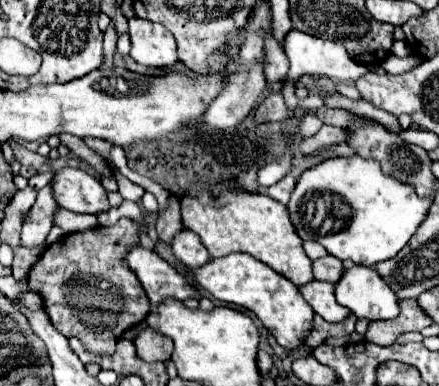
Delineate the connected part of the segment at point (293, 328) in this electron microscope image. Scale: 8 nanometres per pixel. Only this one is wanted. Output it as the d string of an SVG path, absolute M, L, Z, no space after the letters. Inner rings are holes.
M233 252L225 258L211 260L195 270L195 278L199 286L207 290L215 300L237 304L245 310L251 310L263 322L263 326L275 336L277 344L287 350L301 346L309 336L309 332L313 330L315 312L303 300L299 288L291 284L285 276L277 274L273 268L265 266L263 262L255 260L249 254Z

